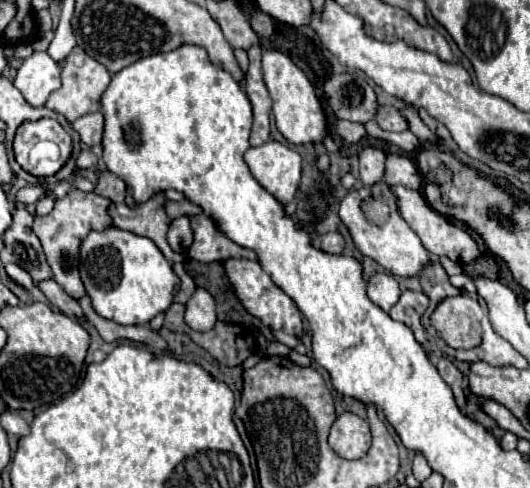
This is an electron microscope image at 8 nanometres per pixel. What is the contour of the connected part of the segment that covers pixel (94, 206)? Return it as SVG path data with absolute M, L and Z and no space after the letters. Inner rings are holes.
M72 190L64 198L58 198L54 202L54 208L46 216L36 216L34 218L34 234L40 238L46 260L54 272L54 280L76 300L80 300L86 290L80 280L80 270L78 270L78 246L82 244L82 238L90 234L90 230L106 230L112 226L108 206L112 204L110 198L96 196L94 192L80 192ZM98 220L98 224L96 224Z

